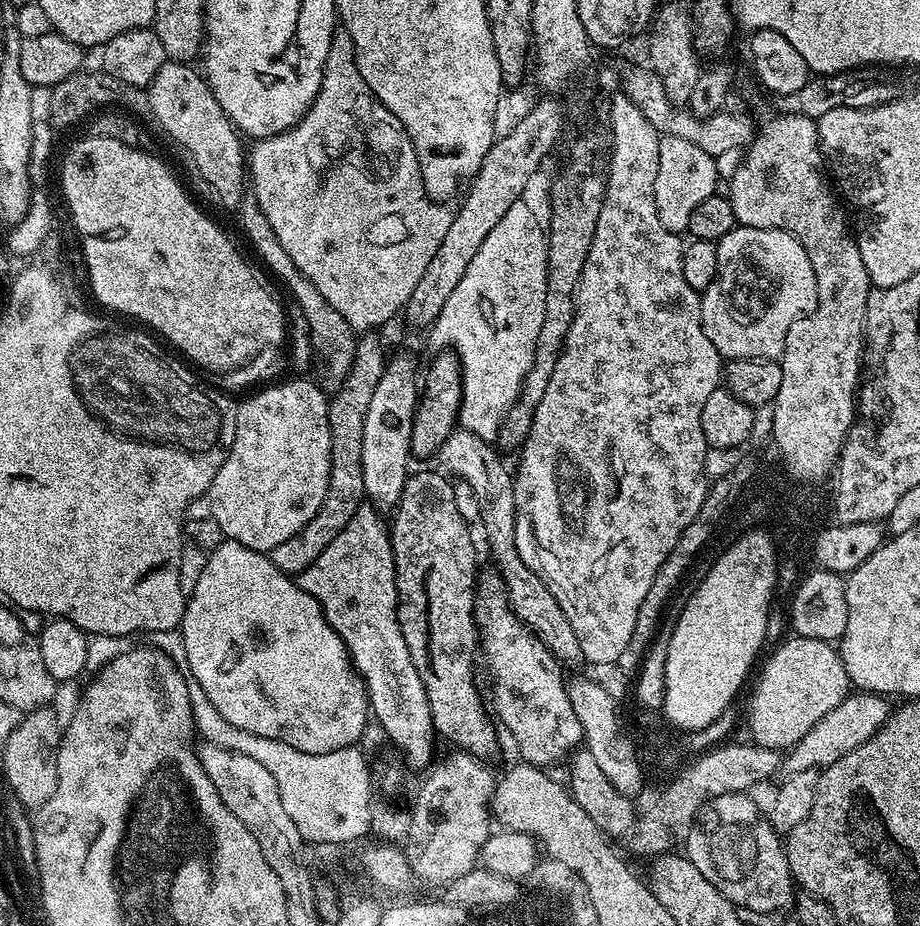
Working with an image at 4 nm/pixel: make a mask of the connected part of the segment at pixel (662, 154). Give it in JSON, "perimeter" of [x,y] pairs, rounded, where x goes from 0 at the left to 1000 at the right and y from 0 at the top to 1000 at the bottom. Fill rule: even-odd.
{"perimeter":[[[718,146],[715,153],[715,189],[711,191],[711,222],[715,222],[715,237],[724,248],[736,253],[747,252],[750,231],[767,214],[779,211],[779,170],[767,166],[746,149]]]}

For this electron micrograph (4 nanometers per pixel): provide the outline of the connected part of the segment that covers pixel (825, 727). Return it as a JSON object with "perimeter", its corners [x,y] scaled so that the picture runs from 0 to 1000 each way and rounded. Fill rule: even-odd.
{"perimeter":[[[932,746],[923,749],[915,759],[907,762],[898,775],[885,780],[883,787],[870,798],[851,817],[850,829],[853,835],[871,834],[886,829],[895,832],[902,828],[911,819],[924,814],[924,810],[933,810],[937,801],[950,797],[950,793],[965,778],[967,772],[966,757],[950,747]]]}

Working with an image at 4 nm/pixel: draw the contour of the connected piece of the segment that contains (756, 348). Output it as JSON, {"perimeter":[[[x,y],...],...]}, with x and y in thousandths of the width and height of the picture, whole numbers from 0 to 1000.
{"perimeter":[[[801,244],[777,260],[780,292],[761,321],[767,365],[791,389],[841,389],[852,380],[854,361],[867,343],[882,341],[889,326],[885,287],[857,251]]]}

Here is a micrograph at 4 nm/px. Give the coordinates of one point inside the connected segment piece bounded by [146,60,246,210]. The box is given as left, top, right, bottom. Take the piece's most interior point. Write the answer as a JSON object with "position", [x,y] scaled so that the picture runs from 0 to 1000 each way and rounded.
{"position":[197,107]}

